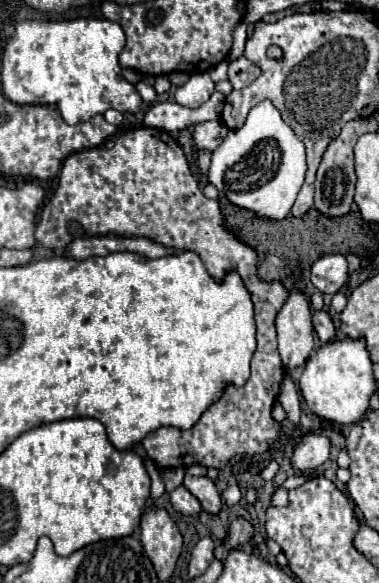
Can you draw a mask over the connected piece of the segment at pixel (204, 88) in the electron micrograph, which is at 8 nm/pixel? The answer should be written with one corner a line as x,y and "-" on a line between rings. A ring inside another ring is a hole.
204,72
204,74
194,74
184,86
180,86
174,92
174,98
184,108
198,108
210,98
212,92
214,92
214,82

